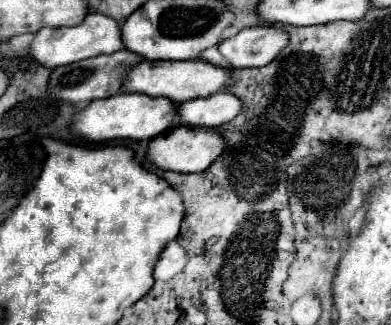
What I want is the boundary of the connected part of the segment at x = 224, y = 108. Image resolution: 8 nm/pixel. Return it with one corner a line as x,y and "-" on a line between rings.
230,92
212,94
212,98
194,98
178,104
178,114
188,126
220,128
242,112
242,100

